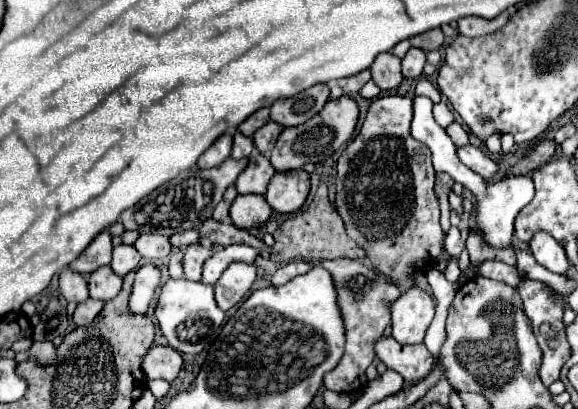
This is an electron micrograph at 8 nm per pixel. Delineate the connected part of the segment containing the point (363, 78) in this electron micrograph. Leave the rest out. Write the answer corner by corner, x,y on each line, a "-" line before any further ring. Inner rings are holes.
363,70
355,76
347,76
347,78
341,78
337,84
343,88
345,94
351,94
351,92
359,92
363,84
367,84
371,80
371,72
369,70

